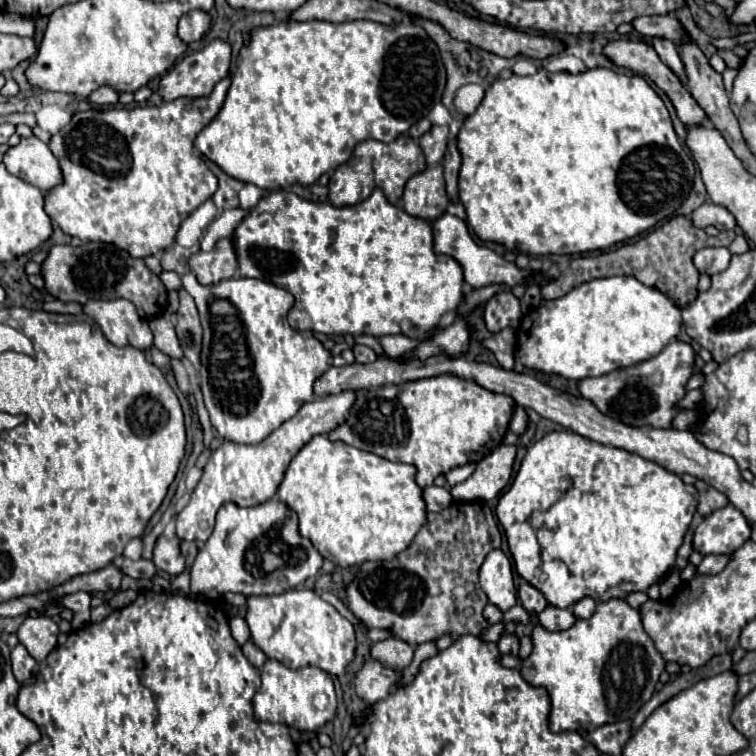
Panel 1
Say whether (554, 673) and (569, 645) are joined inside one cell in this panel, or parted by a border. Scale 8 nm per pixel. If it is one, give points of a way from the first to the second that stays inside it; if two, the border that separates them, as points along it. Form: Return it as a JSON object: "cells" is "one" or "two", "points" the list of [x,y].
{"cells":"one","points":[[560,660]]}

